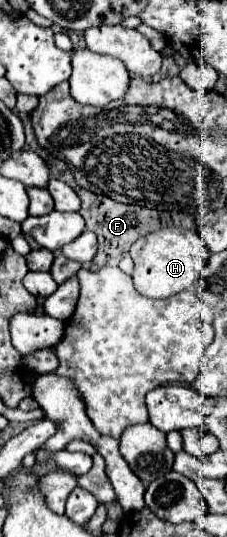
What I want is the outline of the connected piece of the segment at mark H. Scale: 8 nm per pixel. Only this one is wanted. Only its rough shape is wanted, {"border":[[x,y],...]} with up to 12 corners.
{"border":[[197,231],[137,239],[135,289],[151,299],[189,289],[209,261]]}

